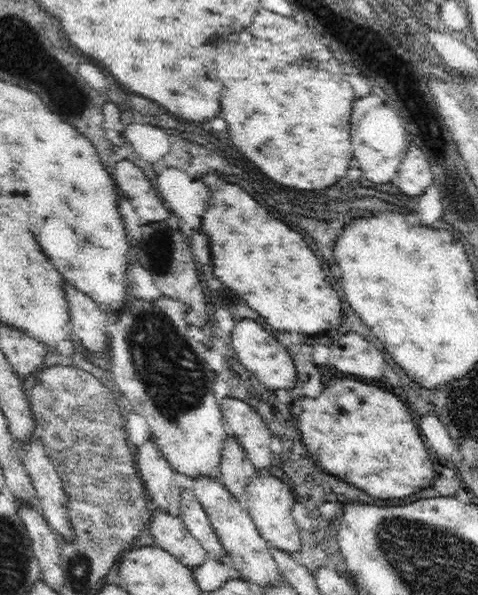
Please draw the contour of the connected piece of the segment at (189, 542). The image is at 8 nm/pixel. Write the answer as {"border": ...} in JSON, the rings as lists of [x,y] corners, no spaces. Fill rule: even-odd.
{"border":[[[157,511],[152,519],[149,532],[157,549],[164,551],[164,554],[168,554],[168,556],[172,556],[180,566],[185,567],[190,572],[198,569],[210,556],[209,552],[186,529],[181,517],[173,518]]]}

